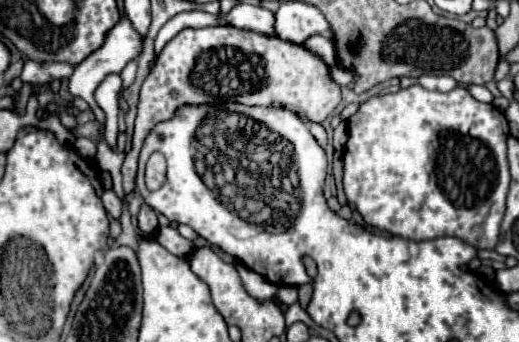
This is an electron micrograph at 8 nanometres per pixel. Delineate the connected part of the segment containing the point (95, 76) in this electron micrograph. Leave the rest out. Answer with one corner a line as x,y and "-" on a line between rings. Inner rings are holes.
123,16
123,18
109,30
109,34
107,34
107,38
105,38
105,44
103,44
99,50
95,50
93,54
89,54
89,56
75,68
75,72
73,72
71,78
69,78
69,90
71,90
71,94
73,94
73,96
81,96
83,100
88,102
91,110
95,114
101,131
105,130
106,119
105,113
95,101
95,88
101,84
101,80
103,80
107,74
119,74
119,72
125,68
127,62
137,60
139,54
141,54
141,50
143,50
143,36
131,26
131,22
127,20
127,16

